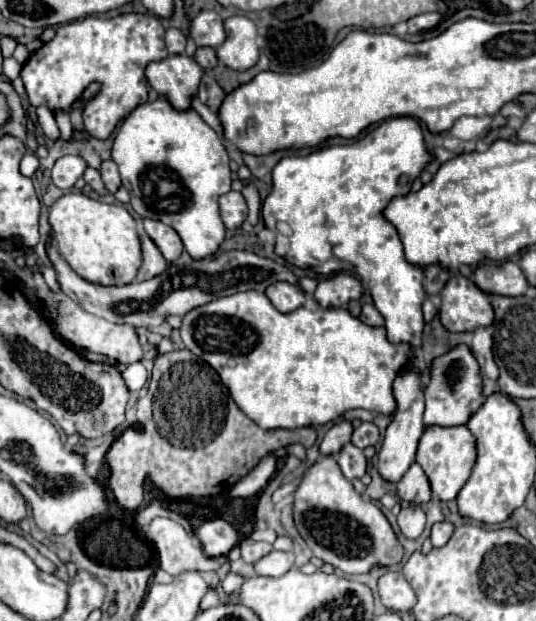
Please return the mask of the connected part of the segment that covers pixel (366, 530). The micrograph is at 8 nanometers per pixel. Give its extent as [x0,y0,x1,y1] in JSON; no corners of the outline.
[294,456,404,574]

